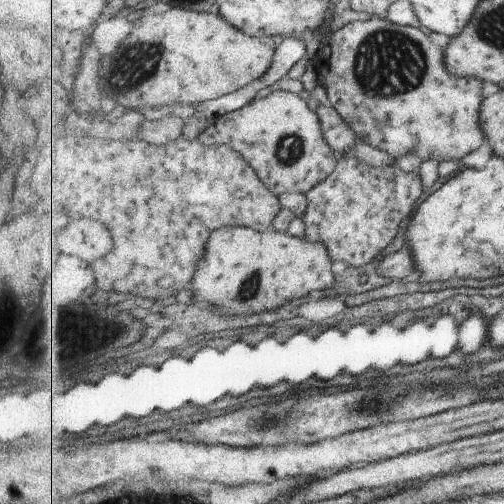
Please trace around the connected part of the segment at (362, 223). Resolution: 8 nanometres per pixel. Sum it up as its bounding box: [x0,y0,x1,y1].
[302,156,423,267]

